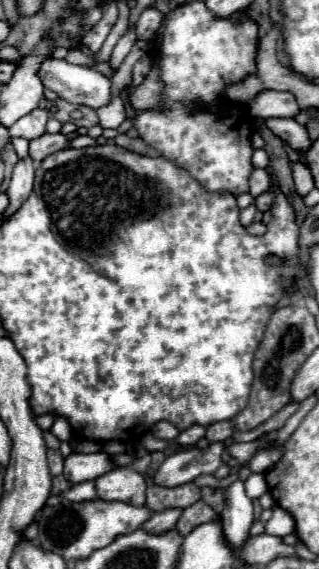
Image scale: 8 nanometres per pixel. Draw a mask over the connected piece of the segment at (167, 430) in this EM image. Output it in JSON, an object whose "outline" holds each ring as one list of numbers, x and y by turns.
{"outline":[[158,422,150,432,152,432,156,438,162,438,162,440,174,440,174,438,178,438,178,434,180,434,180,430,174,428,174,424,170,424,170,422]]}

